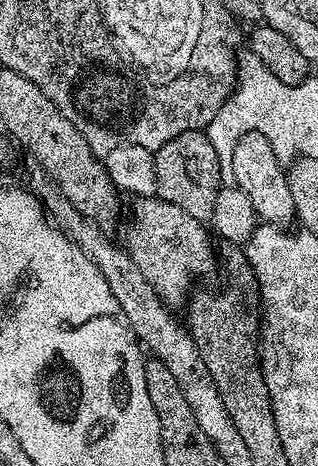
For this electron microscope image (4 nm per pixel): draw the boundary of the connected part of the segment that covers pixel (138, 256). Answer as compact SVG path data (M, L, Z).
M156 196L134 197L130 202L133 203L127 206L129 223L125 226L123 249L166 306L184 307L194 289L193 281L207 277L219 266L215 246L213 250L213 242L209 239L210 227L202 219L183 212L183 208Z

